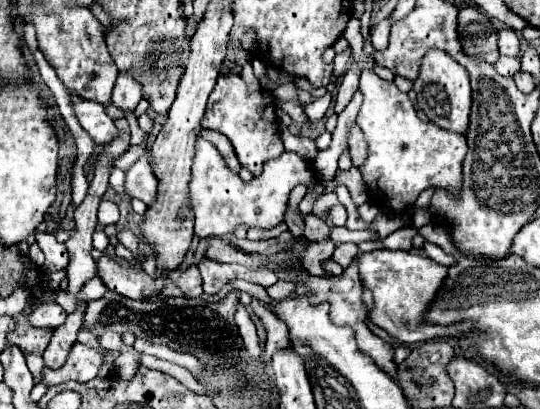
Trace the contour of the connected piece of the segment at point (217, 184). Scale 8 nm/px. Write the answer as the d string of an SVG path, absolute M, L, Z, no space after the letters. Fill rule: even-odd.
M202 136L196 138L196 156L192 166L192 180L190 180L190 202L194 210L194 234L206 238L210 234L232 234L238 224L246 228L274 228L278 222L284 220L284 212L288 206L288 194L296 184L306 182L306 174L310 174L310 188L318 182L314 178L312 166L304 162L294 152L284 152L282 156L268 160L264 164L264 172L250 182L242 182L238 174L230 172L218 150L206 142Z

